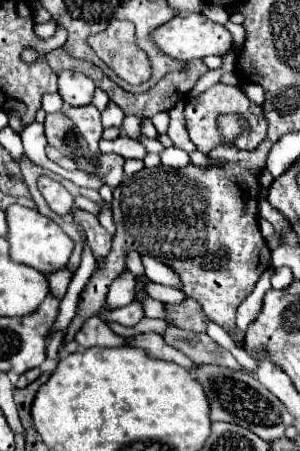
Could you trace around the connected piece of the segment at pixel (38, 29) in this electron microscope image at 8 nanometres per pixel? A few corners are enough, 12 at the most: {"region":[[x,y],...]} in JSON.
{"region":[[54,21],[37,24],[35,33],[41,39],[52,37],[57,24]]}

